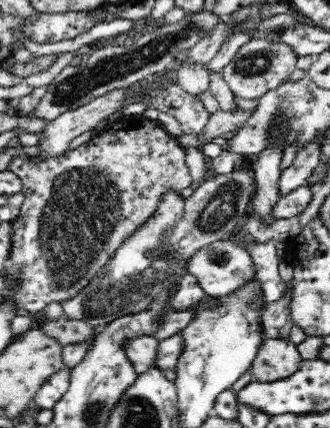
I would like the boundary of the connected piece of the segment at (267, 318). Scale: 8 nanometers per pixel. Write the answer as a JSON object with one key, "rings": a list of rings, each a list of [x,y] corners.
{"rings":[[[284,281],[284,289],[280,299],[265,305],[264,317],[265,336],[267,339],[290,339],[290,331],[295,325],[292,320],[292,298],[294,297],[294,282]]]}

